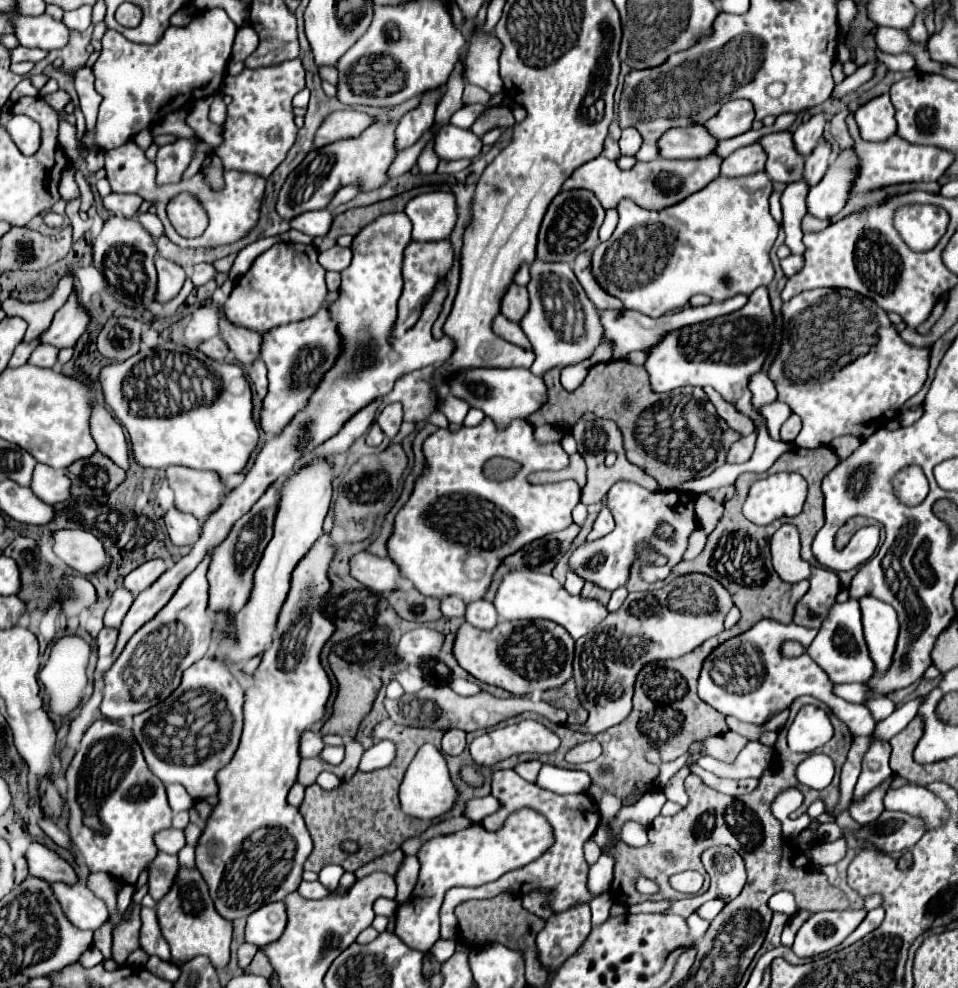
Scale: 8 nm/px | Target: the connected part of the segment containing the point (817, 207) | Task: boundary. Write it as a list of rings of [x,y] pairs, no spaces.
[[[846,148],[838,154],[838,158],[830,164],[824,178],[808,192],[806,208],[808,214],[820,220],[828,220],[830,216],[838,214],[848,198],[852,182],[856,178],[858,158],[856,154]]]

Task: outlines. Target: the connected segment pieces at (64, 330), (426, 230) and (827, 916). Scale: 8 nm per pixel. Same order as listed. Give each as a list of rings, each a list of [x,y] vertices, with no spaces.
[[[72,294],[68,302],[54,314],[54,320],[46,328],[46,332],[40,336],[42,344],[50,344],[58,350],[72,348],[86,330],[88,322],[90,322],[88,312],[84,310],[84,306],[78,306],[76,296]]]
[[[426,192],[412,198],[404,212],[412,222],[412,238],[418,242],[450,240],[458,210],[452,192]]]
[[[840,910],[840,912],[816,912],[798,930],[792,944],[794,954],[812,958],[840,946],[864,920],[866,910]]]

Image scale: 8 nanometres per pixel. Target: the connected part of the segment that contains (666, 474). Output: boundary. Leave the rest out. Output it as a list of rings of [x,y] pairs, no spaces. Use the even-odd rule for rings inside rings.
[[[610,360],[592,366],[582,386],[574,392],[566,392],[562,388],[560,368],[548,370],[542,376],[542,380],[548,386],[548,402],[528,418],[528,422],[534,424],[534,428],[544,426],[548,422],[562,430],[572,430],[574,424],[586,412],[608,418],[616,422],[624,436],[626,458],[638,468],[644,468],[646,474],[650,474],[656,480],[702,478],[724,462],[728,446],[734,442],[734,432],[726,426],[726,422],[718,414],[714,414],[716,422],[710,424],[710,418],[706,418],[706,414],[698,410],[698,402],[694,402],[694,398],[686,398],[686,396],[706,396],[700,388],[686,386],[672,390],[670,394],[654,394],[654,390],[650,390],[646,368],[630,364],[626,360]]]

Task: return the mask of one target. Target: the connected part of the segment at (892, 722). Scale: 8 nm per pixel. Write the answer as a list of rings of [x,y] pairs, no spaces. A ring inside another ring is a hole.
[[[924,696],[914,698],[914,700],[906,702],[906,704],[902,704],[902,706],[900,706],[892,716],[888,716],[884,722],[878,722],[878,724],[876,724],[876,730],[874,730],[876,738],[880,738],[880,740],[890,740],[890,738],[896,736],[898,732],[902,732],[902,730],[908,726],[908,722],[916,716],[918,706],[922,704],[922,700],[924,700]]]

